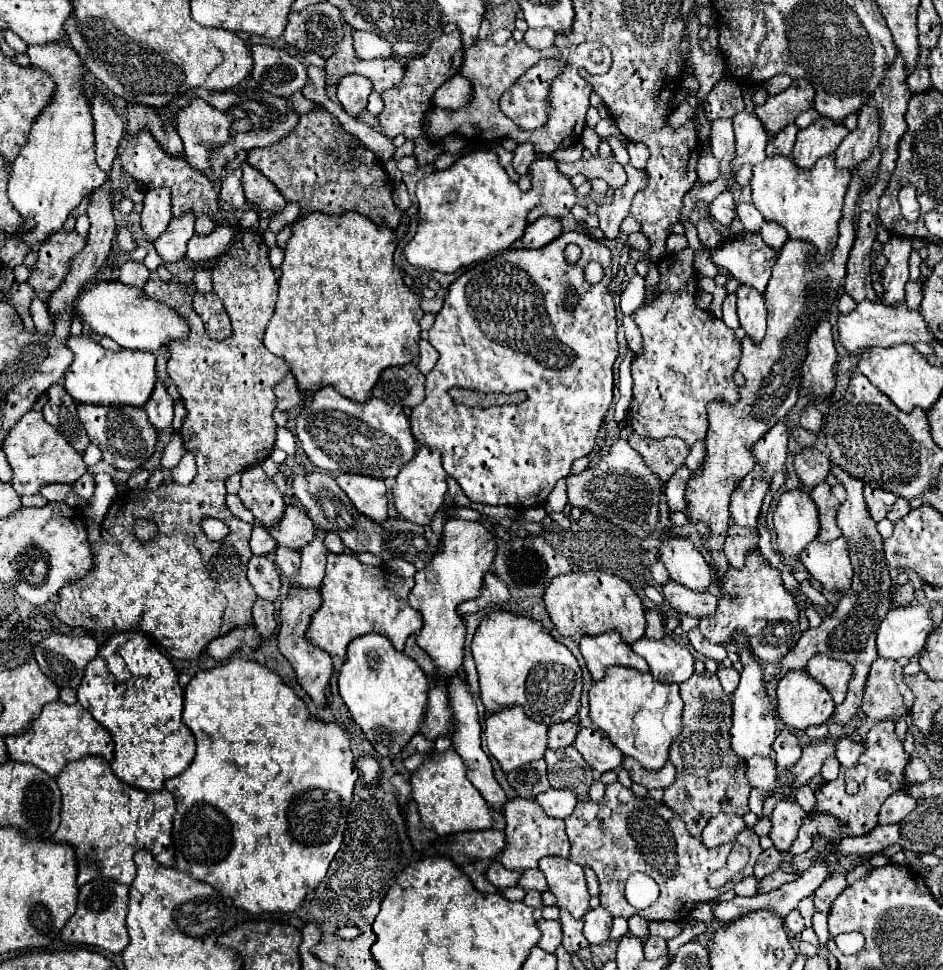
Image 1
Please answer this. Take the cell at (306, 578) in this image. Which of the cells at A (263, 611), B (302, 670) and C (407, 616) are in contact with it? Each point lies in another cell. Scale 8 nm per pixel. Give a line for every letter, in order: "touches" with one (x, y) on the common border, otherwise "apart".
A: apart
B: touches (304, 588)
C: touches (325, 570)

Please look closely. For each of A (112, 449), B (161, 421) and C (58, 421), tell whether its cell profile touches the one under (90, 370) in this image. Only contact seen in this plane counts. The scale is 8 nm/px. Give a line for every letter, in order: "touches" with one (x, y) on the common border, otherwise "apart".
A: touches (111, 404)
B: touches (150, 393)
C: touches (68, 394)

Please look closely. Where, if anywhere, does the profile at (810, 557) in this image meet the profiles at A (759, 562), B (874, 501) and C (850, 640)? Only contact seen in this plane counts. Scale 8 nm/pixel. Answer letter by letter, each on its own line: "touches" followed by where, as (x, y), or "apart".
A: apart
B: apart
C: touches (851, 565)

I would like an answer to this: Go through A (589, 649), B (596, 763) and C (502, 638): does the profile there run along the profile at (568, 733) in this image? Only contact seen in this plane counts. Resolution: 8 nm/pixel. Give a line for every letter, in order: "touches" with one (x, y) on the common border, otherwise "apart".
A: apart
B: touches (575, 736)
C: touches (558, 721)

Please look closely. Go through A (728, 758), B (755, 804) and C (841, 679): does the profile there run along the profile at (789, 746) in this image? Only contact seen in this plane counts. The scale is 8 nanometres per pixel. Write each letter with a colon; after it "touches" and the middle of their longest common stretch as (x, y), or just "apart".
A: apart
B: apart
C: apart

